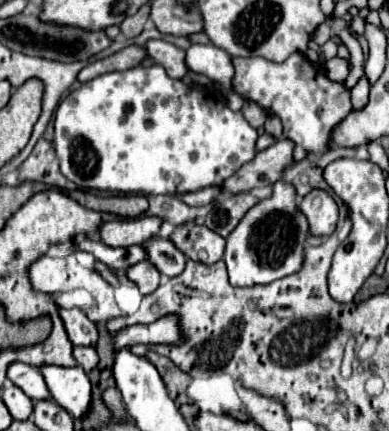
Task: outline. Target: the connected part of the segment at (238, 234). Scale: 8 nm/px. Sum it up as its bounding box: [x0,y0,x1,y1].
[224,179,310,287]

